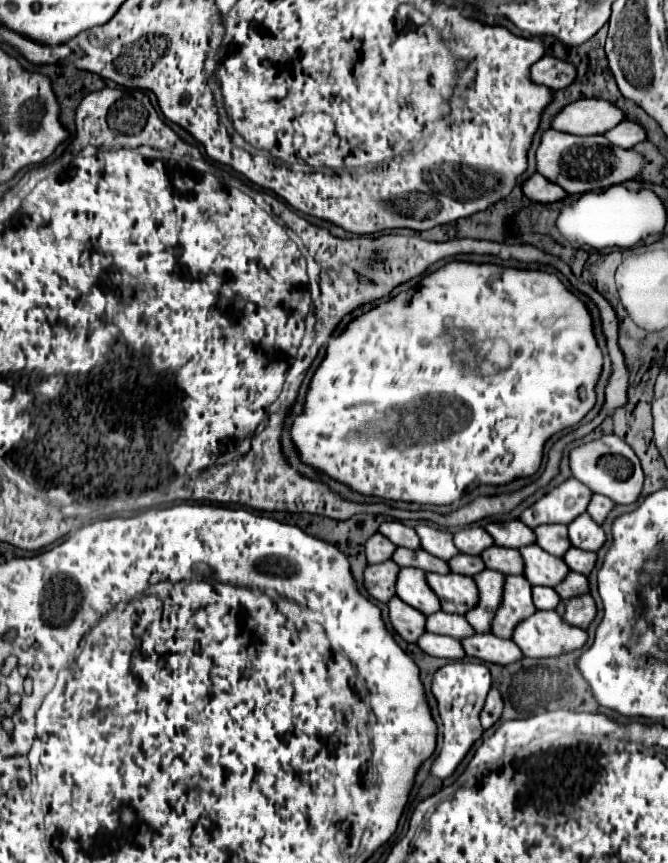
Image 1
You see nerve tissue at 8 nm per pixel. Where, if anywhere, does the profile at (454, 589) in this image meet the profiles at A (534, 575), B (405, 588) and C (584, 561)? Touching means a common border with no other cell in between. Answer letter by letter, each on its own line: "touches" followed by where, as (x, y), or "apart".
A: apart
B: touches (433, 590)
C: apart

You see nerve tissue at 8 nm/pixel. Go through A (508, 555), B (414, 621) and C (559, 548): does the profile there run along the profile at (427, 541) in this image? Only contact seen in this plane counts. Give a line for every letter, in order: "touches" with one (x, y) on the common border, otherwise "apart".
A: apart
B: apart
C: apart

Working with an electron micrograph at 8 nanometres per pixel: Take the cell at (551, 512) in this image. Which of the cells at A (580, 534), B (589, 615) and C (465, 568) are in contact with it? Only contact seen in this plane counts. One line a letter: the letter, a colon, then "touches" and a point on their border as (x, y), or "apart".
A: touches (576, 518)
B: apart
C: apart

